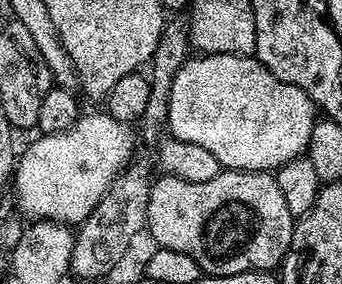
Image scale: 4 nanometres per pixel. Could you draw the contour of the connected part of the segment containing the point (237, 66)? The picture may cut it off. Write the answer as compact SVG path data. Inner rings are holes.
M196 54L189 58L174 78L168 99L167 131L182 142L194 142L218 158L221 169L237 172L272 172L286 162L305 155L310 134L318 119L318 109L298 86L282 82L265 64L252 56Z

